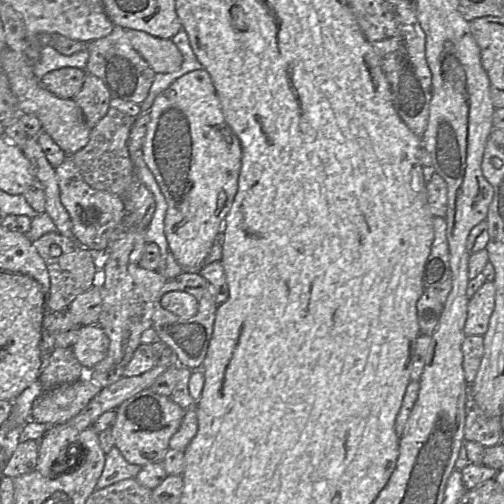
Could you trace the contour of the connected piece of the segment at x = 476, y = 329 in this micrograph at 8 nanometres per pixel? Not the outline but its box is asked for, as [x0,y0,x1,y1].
[464,281,495,337]

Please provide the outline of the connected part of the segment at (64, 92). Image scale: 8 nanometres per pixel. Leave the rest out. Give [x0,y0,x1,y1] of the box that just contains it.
[40,67,86,99]

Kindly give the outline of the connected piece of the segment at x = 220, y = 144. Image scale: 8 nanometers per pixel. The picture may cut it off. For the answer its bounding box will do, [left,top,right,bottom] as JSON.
[141,69,240,273]

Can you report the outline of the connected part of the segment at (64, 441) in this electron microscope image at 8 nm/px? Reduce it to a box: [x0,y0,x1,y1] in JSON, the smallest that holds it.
[36,424,79,478]

